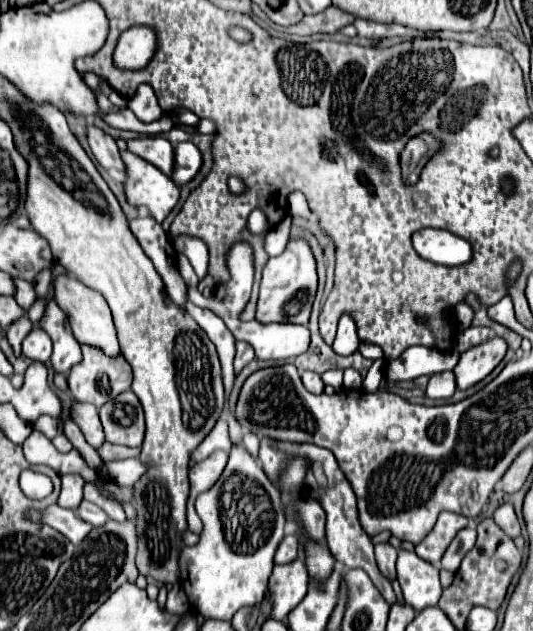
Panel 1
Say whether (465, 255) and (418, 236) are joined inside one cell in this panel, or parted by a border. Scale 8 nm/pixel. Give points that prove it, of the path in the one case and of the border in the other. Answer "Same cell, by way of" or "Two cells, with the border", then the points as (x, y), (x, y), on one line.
Same cell, by way of (422, 250)

